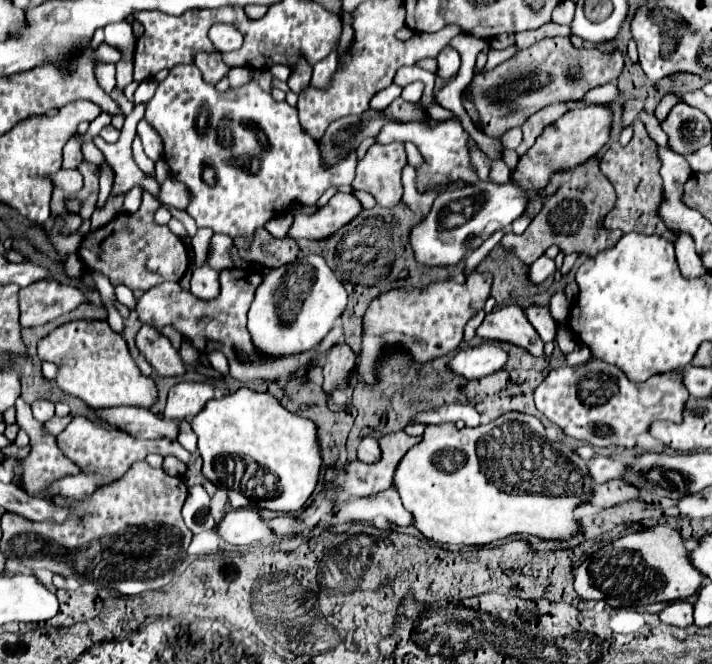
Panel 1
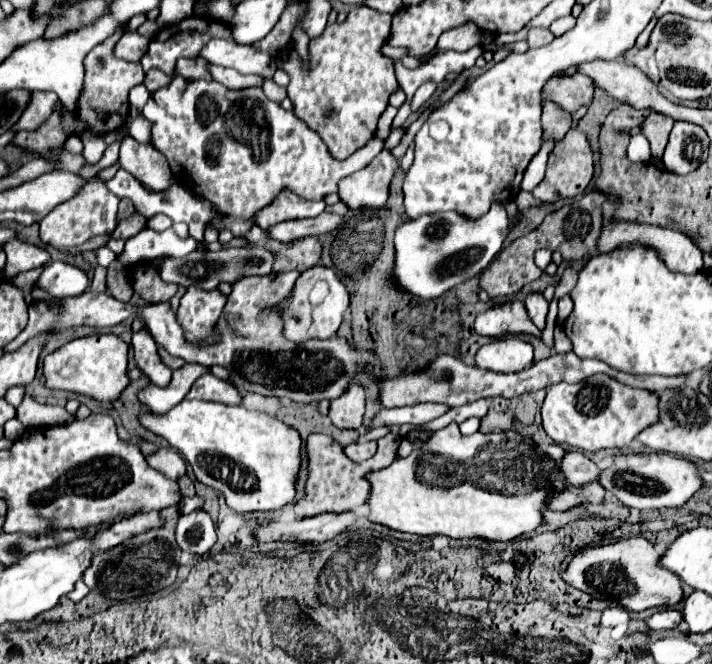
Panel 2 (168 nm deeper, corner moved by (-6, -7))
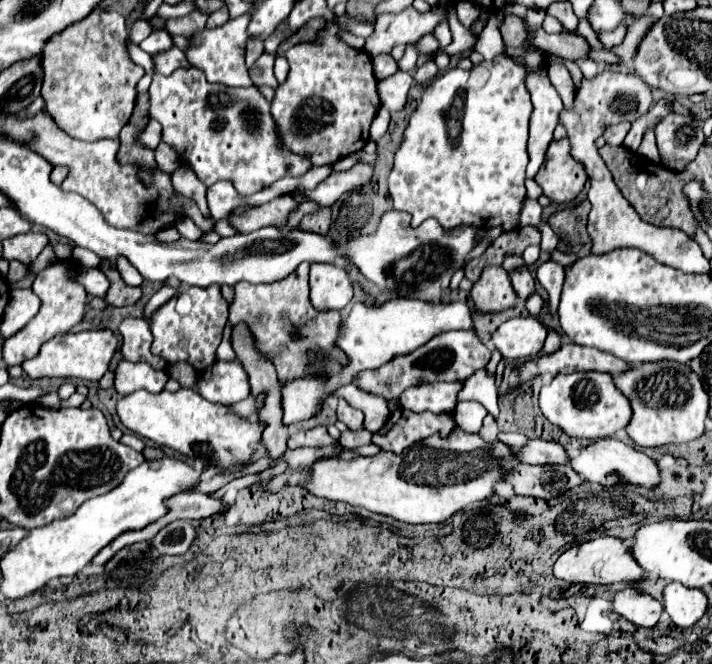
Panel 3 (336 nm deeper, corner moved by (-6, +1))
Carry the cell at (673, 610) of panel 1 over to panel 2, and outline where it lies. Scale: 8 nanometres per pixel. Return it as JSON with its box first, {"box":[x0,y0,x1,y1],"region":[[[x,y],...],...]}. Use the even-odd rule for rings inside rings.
{"box":[646,609,682,631],"region":[[[662,609],[662,611],[654,613],[652,617],[648,617],[646,625],[650,629],[658,629],[658,631],[664,629],[664,631],[668,631],[668,629],[676,629],[680,625],[680,621],[682,621],[682,613],[680,611],[676,611],[676,609]]]}

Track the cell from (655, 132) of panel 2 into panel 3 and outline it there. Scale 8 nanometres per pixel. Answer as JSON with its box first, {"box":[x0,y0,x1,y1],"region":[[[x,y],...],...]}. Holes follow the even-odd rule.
{"box":[638,127,660,163],"region":[[[650,127],[642,139],[642,145],[638,147],[638,155],[644,155],[646,159],[654,161],[654,163],[660,163],[660,155],[658,155],[658,149],[656,149],[656,135],[654,135],[654,127]]]}

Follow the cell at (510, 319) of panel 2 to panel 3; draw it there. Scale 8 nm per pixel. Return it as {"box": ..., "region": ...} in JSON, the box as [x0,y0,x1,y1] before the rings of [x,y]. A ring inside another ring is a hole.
{"box":[470,267,516,313],"region":[[[486,267],[470,291],[478,313],[498,313],[516,305],[516,291],[502,267]]]}

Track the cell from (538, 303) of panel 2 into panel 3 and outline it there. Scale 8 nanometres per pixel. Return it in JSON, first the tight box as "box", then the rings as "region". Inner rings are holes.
{"box":[510,269,536,301],"region":[[[522,269],[522,271],[512,273],[510,275],[510,281],[512,281],[512,287],[518,293],[518,299],[520,301],[526,301],[536,291],[534,289],[534,277],[528,273],[528,269]]]}

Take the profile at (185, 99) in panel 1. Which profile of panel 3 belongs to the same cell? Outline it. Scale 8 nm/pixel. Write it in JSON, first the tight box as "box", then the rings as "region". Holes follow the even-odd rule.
{"box":[148,69,312,195],"region":[[[176,69],[172,75],[154,75],[148,89],[150,95],[150,119],[162,125],[162,141],[176,149],[180,159],[184,159],[198,179],[210,187],[216,181],[230,181],[240,195],[254,195],[264,187],[272,185],[284,177],[300,177],[312,169],[310,155],[300,155],[282,143],[276,129],[276,121],[270,113],[270,103],[264,99],[258,87],[228,87],[222,83],[210,83],[204,71]]]}

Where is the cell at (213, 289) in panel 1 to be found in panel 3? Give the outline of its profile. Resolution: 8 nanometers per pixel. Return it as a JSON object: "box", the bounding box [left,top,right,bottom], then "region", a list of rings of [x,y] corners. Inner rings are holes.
{"box":[150,285,228,373],"region":[[[218,285],[212,287],[184,287],[182,293],[166,301],[152,317],[150,329],[154,335],[152,353],[166,359],[166,363],[190,361],[200,373],[208,363],[216,361],[216,347],[222,341],[224,325],[228,323],[228,303]]]}

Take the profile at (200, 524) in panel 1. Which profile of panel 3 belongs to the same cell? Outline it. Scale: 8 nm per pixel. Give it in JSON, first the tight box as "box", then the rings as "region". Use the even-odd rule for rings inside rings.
{"box":[152,519,198,555],"region":[[[180,519],[164,527],[154,539],[152,539],[152,549],[156,553],[166,553],[166,555],[182,555],[186,553],[194,539],[196,539],[198,529],[188,521]]]}

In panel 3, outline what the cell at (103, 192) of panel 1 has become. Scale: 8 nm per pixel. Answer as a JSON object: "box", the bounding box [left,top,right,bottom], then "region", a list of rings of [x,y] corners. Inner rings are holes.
{"box":[116,255,142,285],"region":[[[124,255],[116,257],[116,267],[118,267],[118,271],[120,271],[120,275],[122,275],[122,279],[126,283],[130,283],[130,285],[142,285],[142,275],[138,273],[138,269]]]}

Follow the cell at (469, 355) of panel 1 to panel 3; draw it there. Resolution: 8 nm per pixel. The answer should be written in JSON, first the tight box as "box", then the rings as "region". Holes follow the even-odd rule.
{"box":[492,317,546,361],"region":[[[514,317],[502,323],[494,335],[492,345],[506,361],[536,355],[546,339],[546,327],[534,317]]]}

